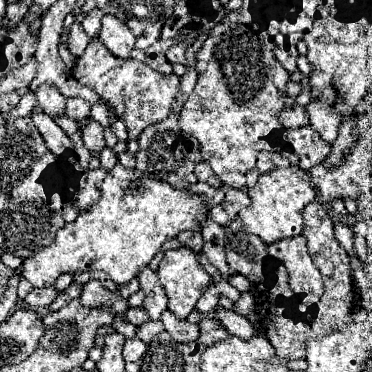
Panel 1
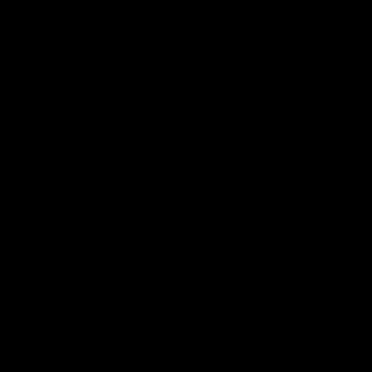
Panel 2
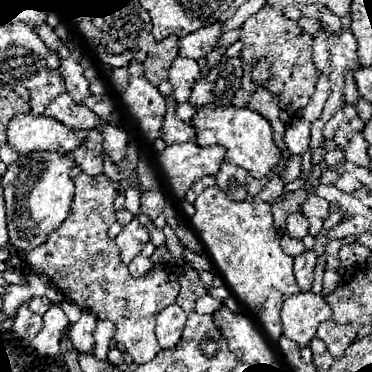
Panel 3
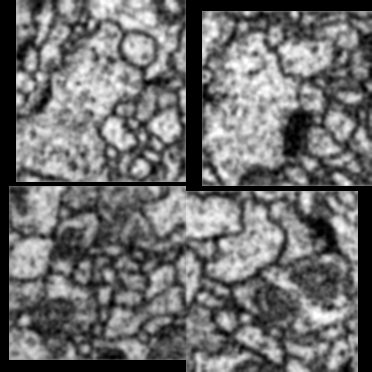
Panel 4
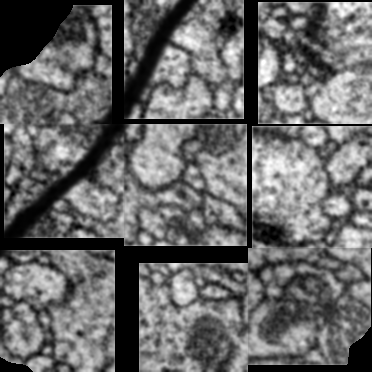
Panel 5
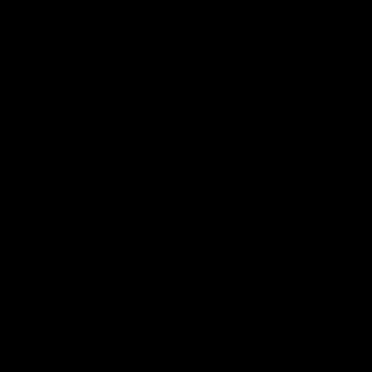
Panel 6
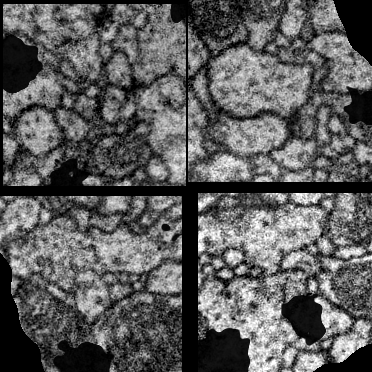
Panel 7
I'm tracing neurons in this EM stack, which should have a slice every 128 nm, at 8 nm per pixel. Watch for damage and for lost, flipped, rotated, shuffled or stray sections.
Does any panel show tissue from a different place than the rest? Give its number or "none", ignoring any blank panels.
none

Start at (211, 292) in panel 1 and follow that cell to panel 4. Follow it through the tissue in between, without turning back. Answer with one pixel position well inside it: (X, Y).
(206, 249)

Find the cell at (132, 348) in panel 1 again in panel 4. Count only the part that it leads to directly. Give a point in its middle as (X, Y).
(136, 354)

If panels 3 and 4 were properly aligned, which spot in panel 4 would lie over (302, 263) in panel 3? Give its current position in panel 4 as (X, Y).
(310, 99)

